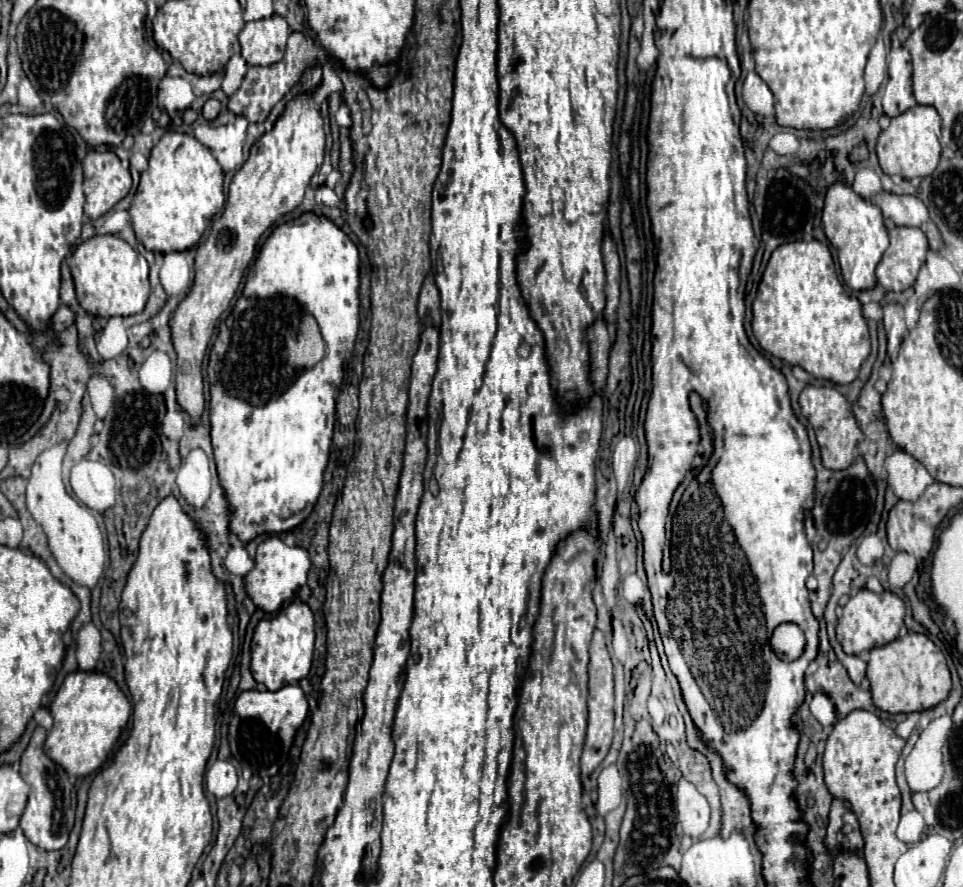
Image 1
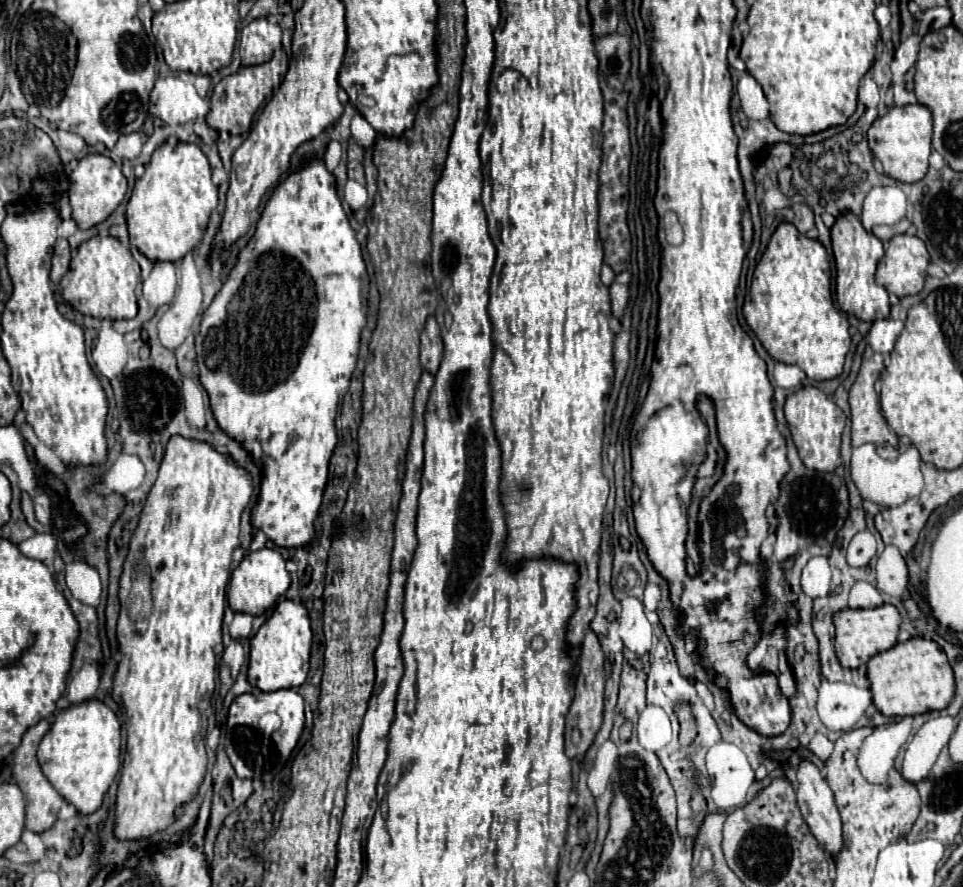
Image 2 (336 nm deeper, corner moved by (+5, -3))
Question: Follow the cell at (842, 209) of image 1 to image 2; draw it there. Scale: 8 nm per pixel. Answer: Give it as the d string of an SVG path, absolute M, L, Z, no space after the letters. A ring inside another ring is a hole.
M845 211L837 217L835 225L831 227L831 243L833 243L833 255L837 267L835 293L839 307L845 313L853 313L861 321L875 321L889 317L889 295L885 287L875 283L875 269L885 253L883 243L873 233L865 231L861 219L851 211Z

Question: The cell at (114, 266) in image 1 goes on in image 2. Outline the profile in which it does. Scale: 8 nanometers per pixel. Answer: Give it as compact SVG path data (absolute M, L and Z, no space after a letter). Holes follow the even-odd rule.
M91 237L79 245L77 257L71 259L69 271L61 279L65 301L83 315L97 319L133 319L137 315L135 289L140 282L140 266L131 251L115 237Z

